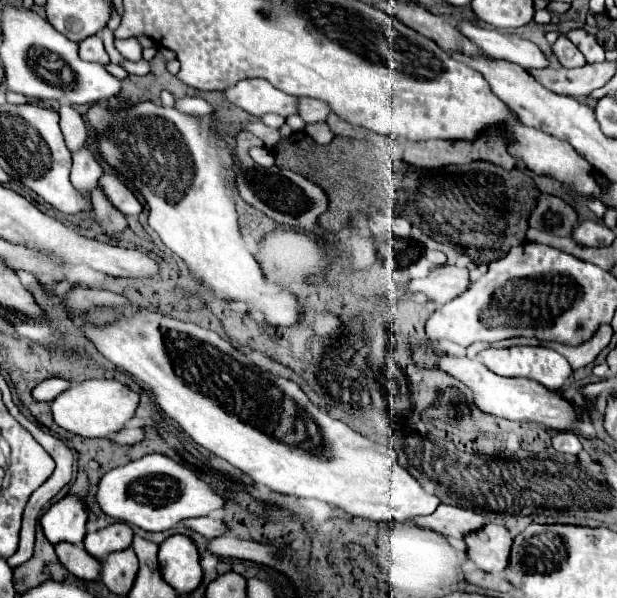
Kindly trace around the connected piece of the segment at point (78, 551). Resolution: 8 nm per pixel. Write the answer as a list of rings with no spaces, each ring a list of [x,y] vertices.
[[[59,542],[55,552],[61,564],[81,580],[95,580],[101,574],[101,562],[93,558],[85,546],[73,546],[71,542]]]

